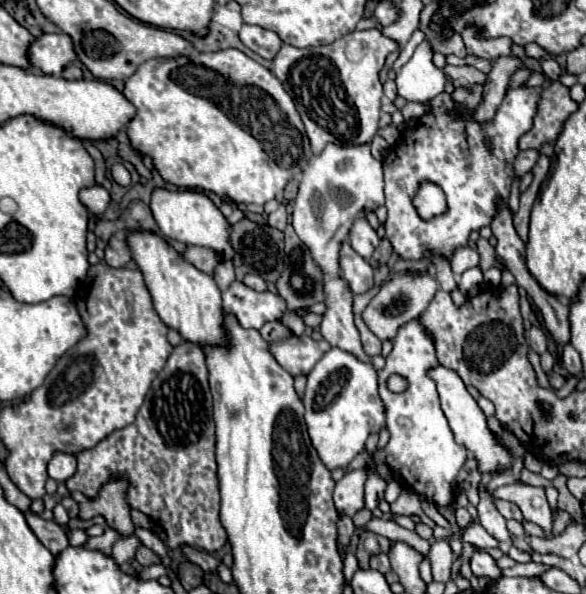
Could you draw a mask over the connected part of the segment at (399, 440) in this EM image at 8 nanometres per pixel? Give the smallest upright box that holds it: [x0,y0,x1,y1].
[374,317,466,505]

